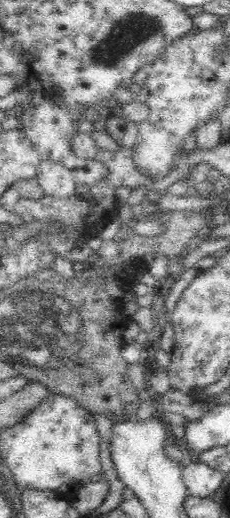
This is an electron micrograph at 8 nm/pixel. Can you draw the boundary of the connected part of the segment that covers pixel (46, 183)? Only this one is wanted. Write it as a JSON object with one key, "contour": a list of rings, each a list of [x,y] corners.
{"contour":[[[51,160],[39,164],[33,182],[40,187],[44,196],[63,199],[73,198],[78,185],[71,171]]]}

